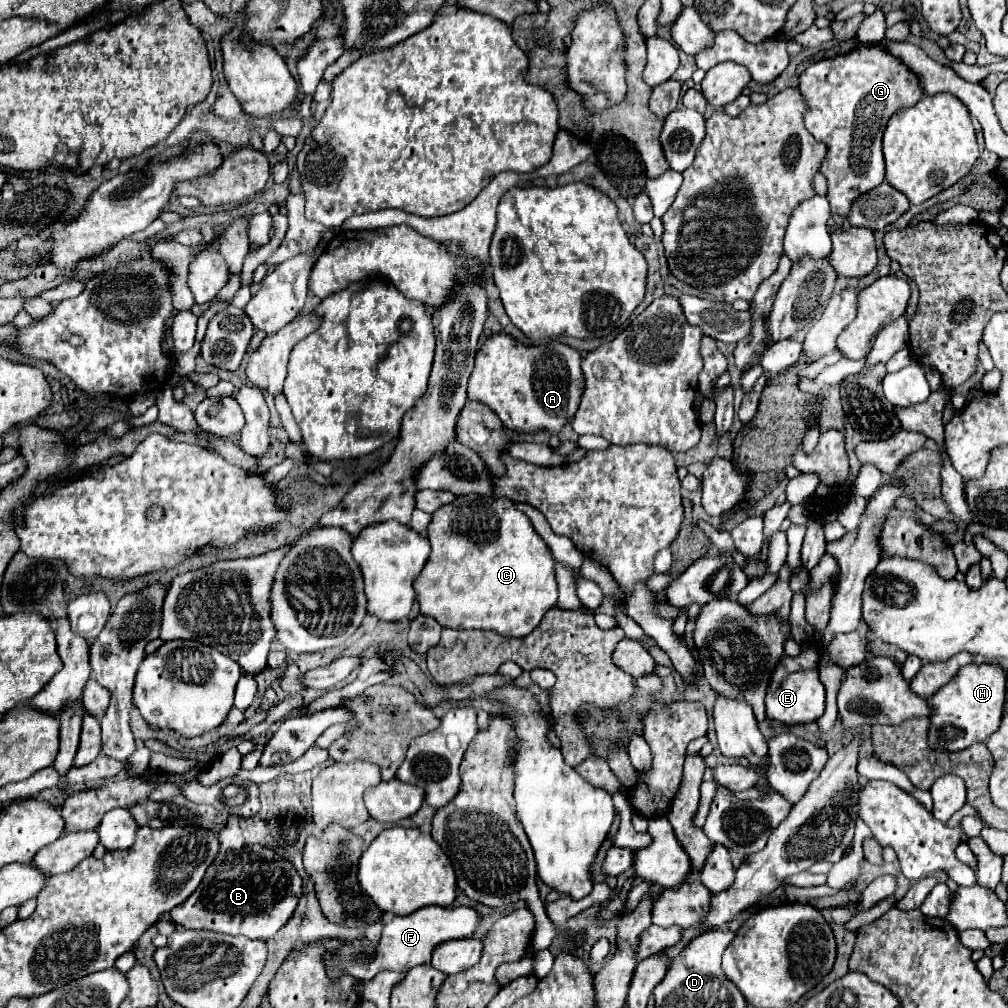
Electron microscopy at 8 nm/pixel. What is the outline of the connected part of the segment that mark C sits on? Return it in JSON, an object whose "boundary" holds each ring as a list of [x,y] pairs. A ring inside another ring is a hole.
{"boundary":[[[460,495],[456,503],[440,507],[432,515],[428,527],[428,541],[432,553],[416,577],[416,593],[420,611],[434,617],[442,627],[450,629],[478,629],[478,631],[496,631],[498,635],[524,637],[530,635],[544,611],[556,605],[558,583],[554,577],[554,559],[540,535],[536,535],[528,517],[514,509],[514,503],[508,497],[484,499],[480,495]]]}

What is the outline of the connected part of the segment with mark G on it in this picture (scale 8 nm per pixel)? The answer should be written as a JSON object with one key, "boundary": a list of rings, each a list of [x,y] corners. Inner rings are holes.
{"boundary":[[[860,47],[834,59],[824,59],[810,65],[800,75],[800,91],[808,111],[804,115],[806,129],[812,137],[826,145],[826,157],[820,163],[820,173],[828,181],[826,199],[832,215],[848,223],[852,203],[884,181],[882,135],[888,119],[898,109],[914,107],[924,95],[916,75],[898,59],[880,47]]]}

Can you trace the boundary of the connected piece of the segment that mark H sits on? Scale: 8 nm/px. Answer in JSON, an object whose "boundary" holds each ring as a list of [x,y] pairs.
{"boundary":[[[970,663],[962,667],[956,677],[932,695],[934,715],[930,717],[928,745],[936,751],[960,751],[976,741],[986,741],[996,727],[1000,727],[1000,715],[1004,713],[1006,695],[1006,671],[990,663]]]}

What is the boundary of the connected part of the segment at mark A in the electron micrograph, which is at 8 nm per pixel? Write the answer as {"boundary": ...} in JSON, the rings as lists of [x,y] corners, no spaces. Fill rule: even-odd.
{"boundary":[[[506,333],[492,335],[476,355],[476,367],[468,381],[468,399],[476,399],[492,407],[492,411],[500,417],[506,429],[516,433],[536,433],[550,431],[558,433],[570,419],[576,415],[580,407],[580,395],[584,393],[584,373],[582,373],[582,357],[576,349],[560,343],[560,341],[542,341],[540,345],[522,345]]]}

